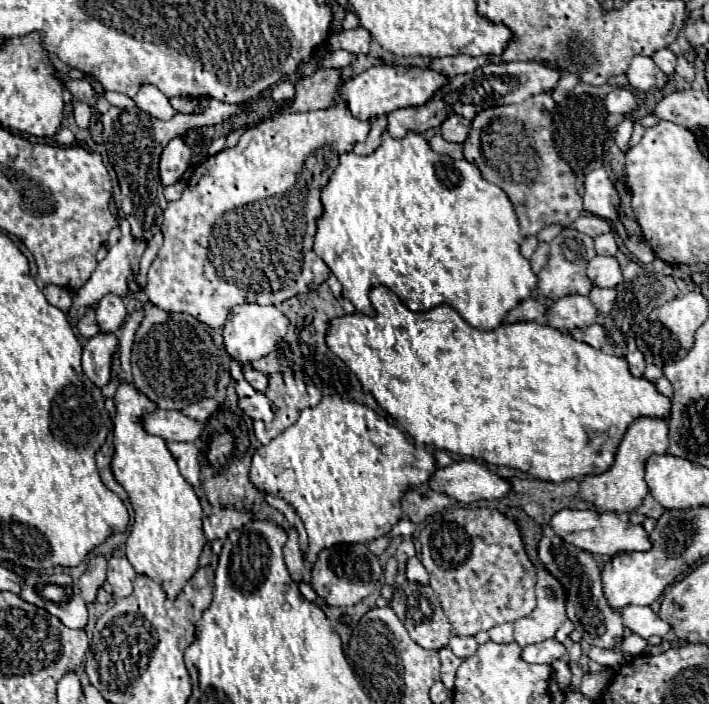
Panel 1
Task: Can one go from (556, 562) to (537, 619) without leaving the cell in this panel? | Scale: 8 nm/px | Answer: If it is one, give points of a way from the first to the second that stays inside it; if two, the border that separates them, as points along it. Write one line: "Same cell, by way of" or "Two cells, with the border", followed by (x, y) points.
Two cells, with the border (539, 565), (544, 567), (544, 570), (550, 576), (556, 577), (556, 580), (559, 580), (560, 584), (564, 587), (567, 619)

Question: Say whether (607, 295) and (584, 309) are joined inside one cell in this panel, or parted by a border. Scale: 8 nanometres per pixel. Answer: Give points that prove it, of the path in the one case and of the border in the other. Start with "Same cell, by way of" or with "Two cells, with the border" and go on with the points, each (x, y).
Two cells, with the border (589, 295), (590, 300), (592, 300), (592, 302), (596, 305), (596, 308), (598, 309), (598, 314), (600, 318)

